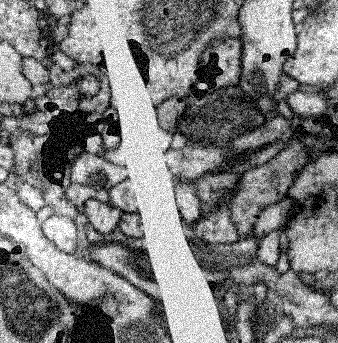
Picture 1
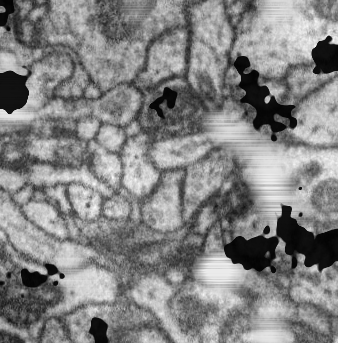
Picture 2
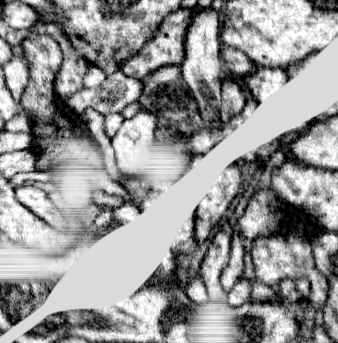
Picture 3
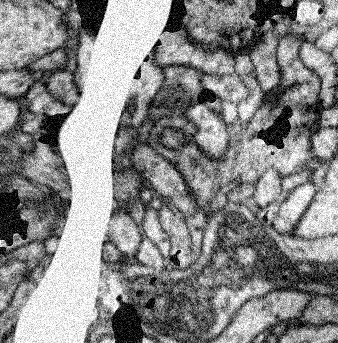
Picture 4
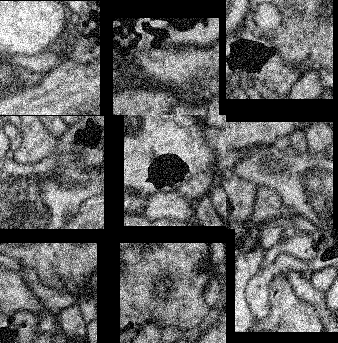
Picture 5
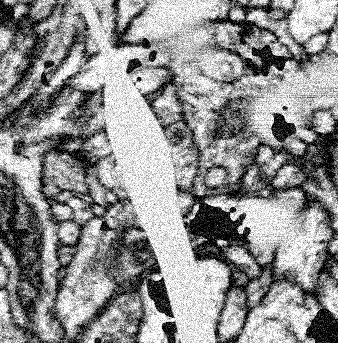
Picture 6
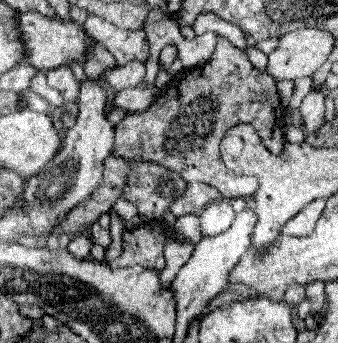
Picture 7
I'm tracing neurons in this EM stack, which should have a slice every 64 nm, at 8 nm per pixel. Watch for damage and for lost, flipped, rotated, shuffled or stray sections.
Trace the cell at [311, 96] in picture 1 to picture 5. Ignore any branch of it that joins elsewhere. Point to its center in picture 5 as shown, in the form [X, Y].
[168, 206]

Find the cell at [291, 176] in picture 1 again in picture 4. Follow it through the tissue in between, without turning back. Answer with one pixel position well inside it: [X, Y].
[164, 178]

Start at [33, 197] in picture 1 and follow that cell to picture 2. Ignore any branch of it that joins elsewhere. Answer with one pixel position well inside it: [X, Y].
[11, 177]

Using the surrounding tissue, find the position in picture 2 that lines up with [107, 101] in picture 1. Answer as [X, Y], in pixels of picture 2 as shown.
[81, 84]

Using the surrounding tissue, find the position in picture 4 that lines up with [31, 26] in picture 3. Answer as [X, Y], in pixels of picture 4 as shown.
[301, 24]

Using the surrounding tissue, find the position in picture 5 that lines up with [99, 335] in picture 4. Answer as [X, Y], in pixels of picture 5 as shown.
[277, 228]

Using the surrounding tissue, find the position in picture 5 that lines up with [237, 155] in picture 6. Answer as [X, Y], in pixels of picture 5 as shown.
[289, 2]

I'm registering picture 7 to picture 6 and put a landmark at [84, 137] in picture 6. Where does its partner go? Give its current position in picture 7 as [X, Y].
[178, 229]

